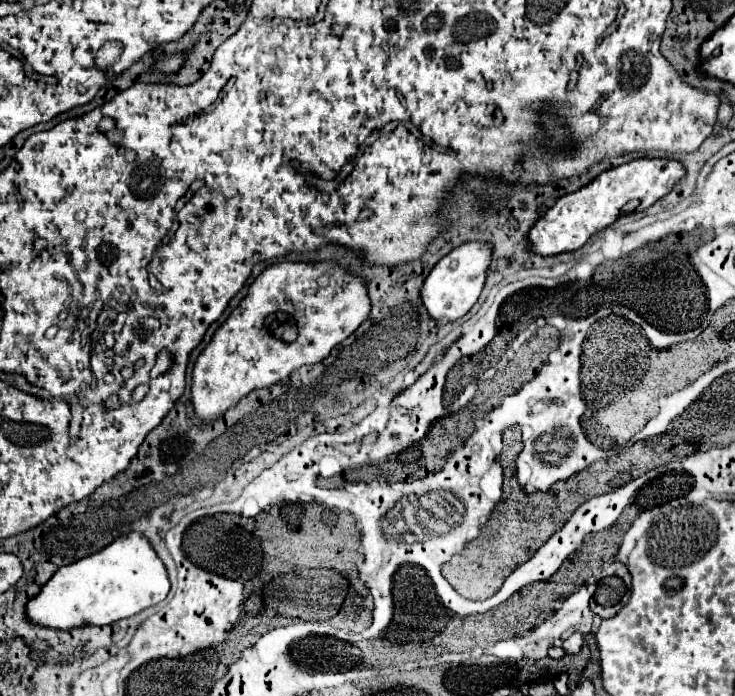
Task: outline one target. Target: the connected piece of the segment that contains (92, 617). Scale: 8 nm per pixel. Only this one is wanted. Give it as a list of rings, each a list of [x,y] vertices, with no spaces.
[[[126,533],[106,545],[100,553],[60,567],[42,591],[28,601],[28,619],[52,629],[72,629],[82,625],[110,625],[132,617],[146,607],[166,599],[170,581],[164,563],[142,533]]]

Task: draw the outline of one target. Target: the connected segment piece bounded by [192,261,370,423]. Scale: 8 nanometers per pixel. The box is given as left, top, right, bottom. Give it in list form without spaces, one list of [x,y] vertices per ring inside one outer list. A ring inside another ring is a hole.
[[[282,261],[266,267],[194,365],[192,405],[196,415],[206,423],[214,421],[252,389],[270,387],[302,365],[320,363],[368,319],[368,313],[370,297],[364,279],[334,261]],[[324,271],[332,273],[330,285],[318,287],[316,277]],[[276,311],[286,311],[296,319],[298,337],[292,343],[280,341],[264,329],[264,319]]]

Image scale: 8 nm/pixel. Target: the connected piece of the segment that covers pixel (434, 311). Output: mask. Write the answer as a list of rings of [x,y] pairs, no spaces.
[[[482,241],[464,243],[456,247],[452,253],[448,253],[446,257],[442,257],[436,263],[436,267],[430,271],[430,275],[426,277],[424,287],[422,287],[422,301],[428,307],[430,317],[434,321],[440,317],[446,317],[448,321],[456,321],[464,317],[472,309],[472,305],[478,301],[484,289],[490,263],[492,263],[492,245],[482,243]]]

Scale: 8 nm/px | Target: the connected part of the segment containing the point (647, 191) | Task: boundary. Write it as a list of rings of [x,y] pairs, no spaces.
[[[642,157],[620,167],[612,167],[600,173],[592,183],[588,183],[580,191],[560,197],[556,205],[548,209],[548,213],[544,213],[530,231],[530,249],[538,255],[558,255],[564,251],[576,251],[590,239],[590,235],[614,223],[622,215],[622,207],[628,201],[640,199],[640,209],[644,211],[652,203],[668,195],[674,189],[674,185],[684,177],[684,173],[686,169],[680,161],[666,157]]]

